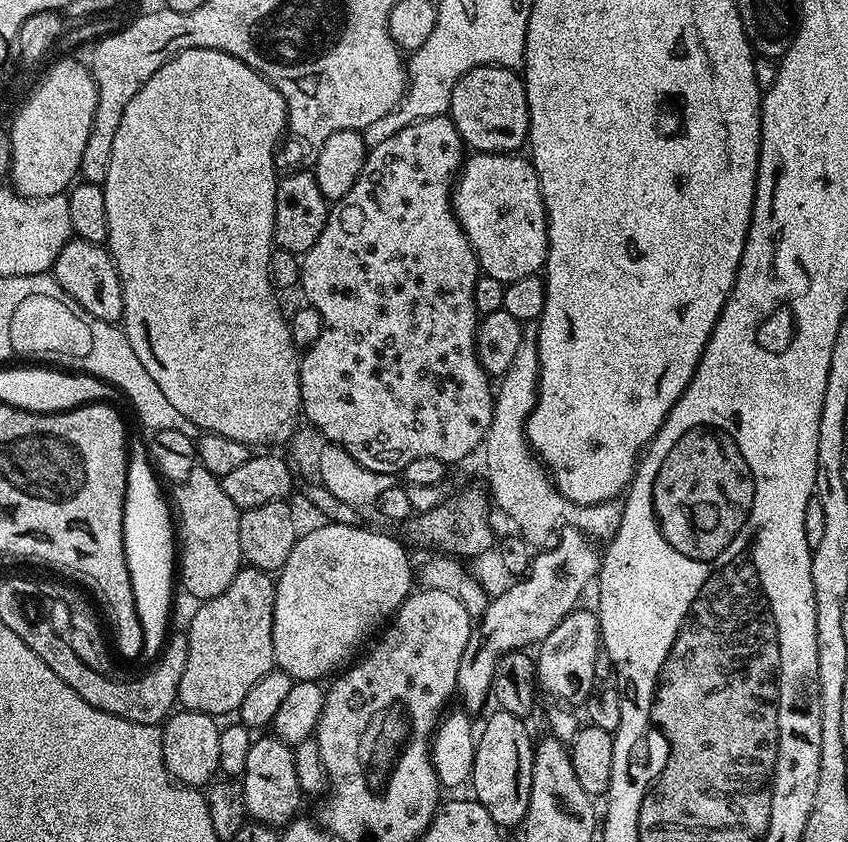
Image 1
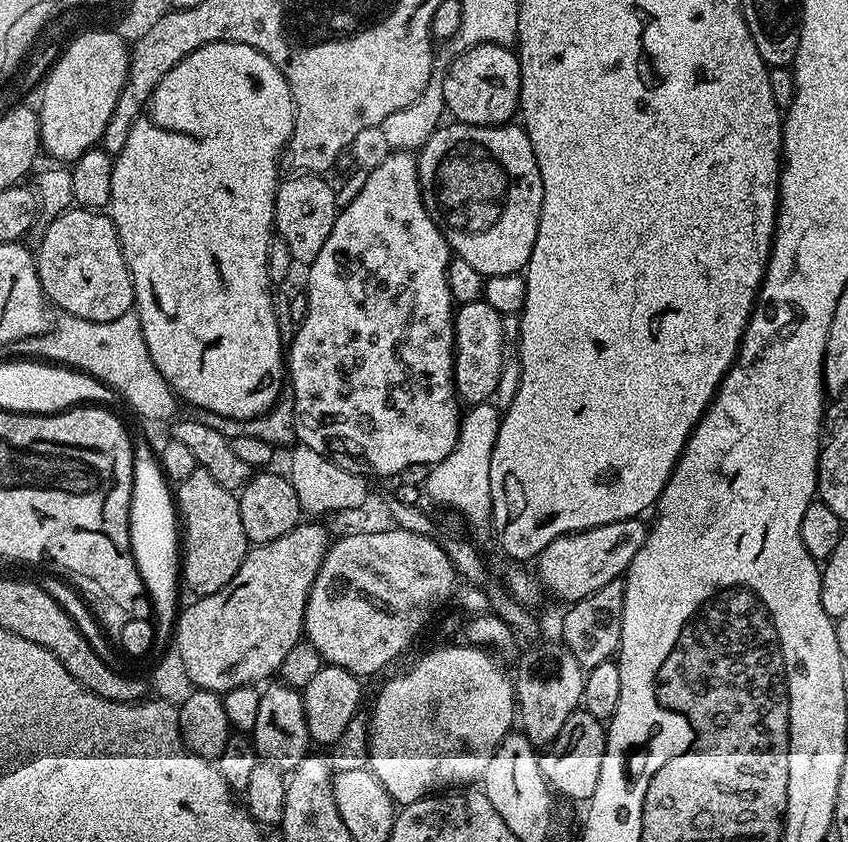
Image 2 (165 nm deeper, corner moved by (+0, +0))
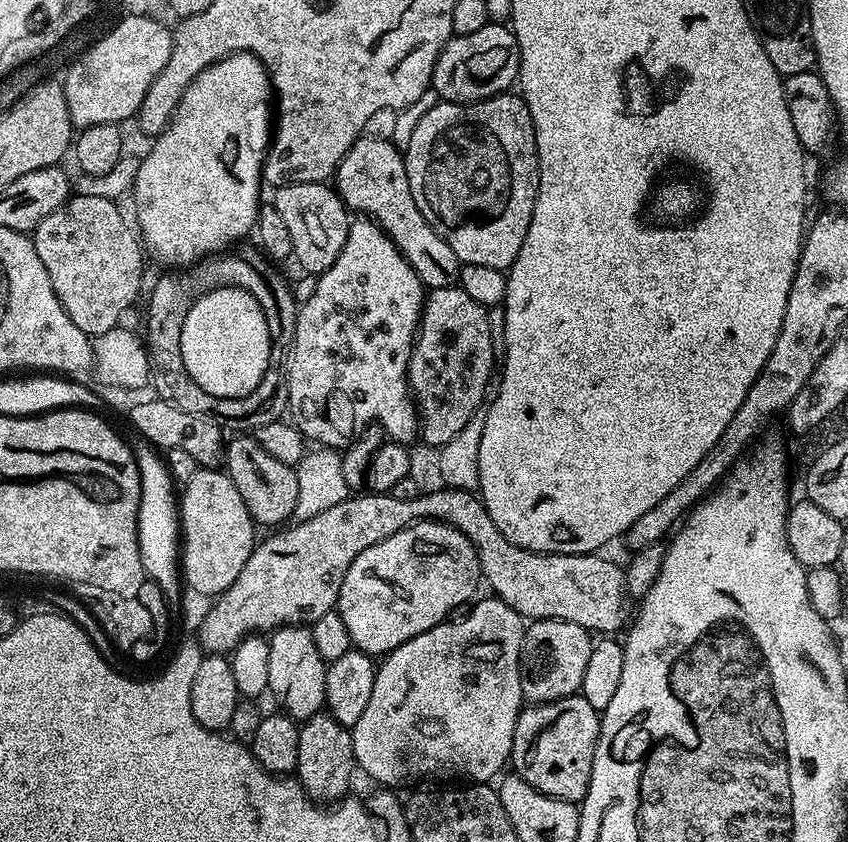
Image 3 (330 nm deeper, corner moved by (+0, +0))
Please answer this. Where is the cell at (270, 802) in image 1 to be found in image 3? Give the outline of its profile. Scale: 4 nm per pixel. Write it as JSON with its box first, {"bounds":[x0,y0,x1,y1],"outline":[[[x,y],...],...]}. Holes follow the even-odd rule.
{"bounds":[268,624,328,722],"outline":[[[298,624],[283,625],[268,636],[270,646],[270,682],[268,692],[277,700],[284,715],[297,722],[309,720],[325,707],[326,674],[328,664],[318,654],[314,638],[307,627]]]}

